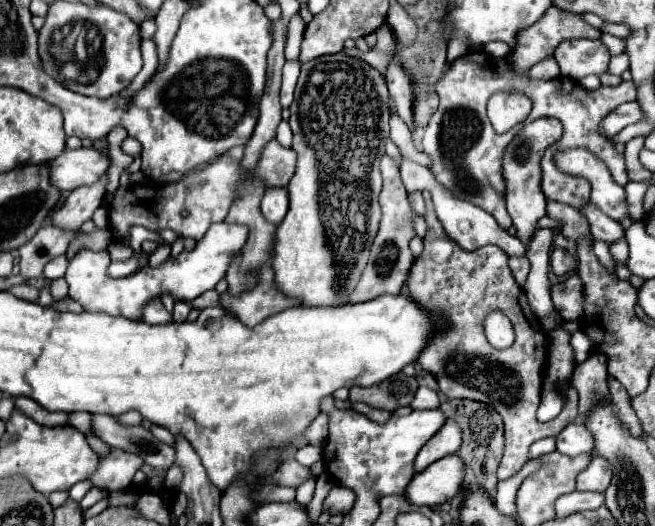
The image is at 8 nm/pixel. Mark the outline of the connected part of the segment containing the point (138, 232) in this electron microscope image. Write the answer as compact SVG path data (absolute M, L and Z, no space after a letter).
M132 226L130 229L130 247L134 252L140 253L142 250L142 243L146 240L161 243L164 241L158 234L150 231L142 226Z

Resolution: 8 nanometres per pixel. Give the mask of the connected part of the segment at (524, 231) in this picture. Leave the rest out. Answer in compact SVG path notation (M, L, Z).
M542 117L542 119L532 121L530 125L524 125L504 151L502 169L504 169L504 181L506 181L506 207L514 221L514 227L518 229L516 235L524 243L530 239L530 233L534 229L538 229L536 221L546 215L546 197L540 187L540 177L542 177L540 159L542 159L546 147L552 145L554 141L558 141L560 135L562 135L562 123L558 119Z

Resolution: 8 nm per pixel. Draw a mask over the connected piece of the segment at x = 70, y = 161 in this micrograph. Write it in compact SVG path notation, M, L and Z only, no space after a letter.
M66 147L62 155L52 159L48 165L50 183L60 191L72 191L78 185L92 185L92 181L100 179L108 167L110 157L94 147Z

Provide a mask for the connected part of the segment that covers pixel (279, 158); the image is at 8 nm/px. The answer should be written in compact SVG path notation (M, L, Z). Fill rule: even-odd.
M272 139L260 157L256 167L256 175L266 181L268 187L286 187L296 171L296 153L292 149L282 147L276 139Z

